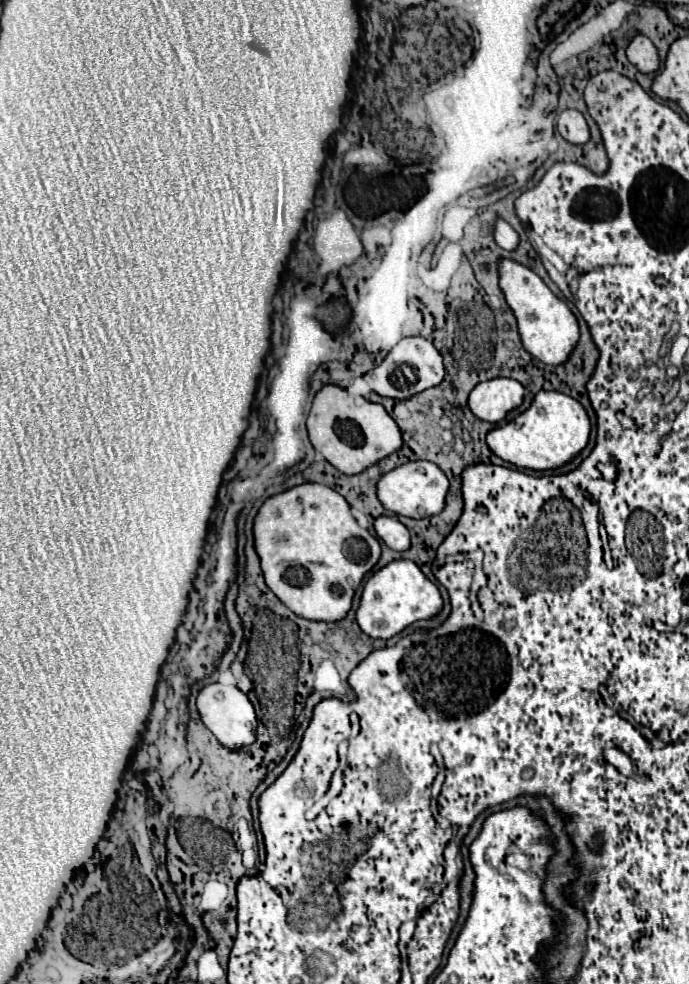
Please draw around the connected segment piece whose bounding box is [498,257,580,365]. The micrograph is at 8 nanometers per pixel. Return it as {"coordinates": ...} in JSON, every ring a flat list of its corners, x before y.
{"coordinates":[[506,257,500,259,498,283,506,297,508,307,512,309,516,317,518,333,520,333,520,341,524,349,542,363,548,363,548,365,564,363,580,337,578,321,574,313,568,309,568,305,562,299,558,299,530,267,514,259,506,259]]}

